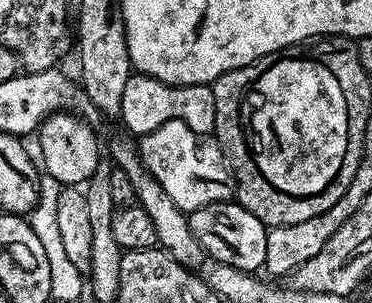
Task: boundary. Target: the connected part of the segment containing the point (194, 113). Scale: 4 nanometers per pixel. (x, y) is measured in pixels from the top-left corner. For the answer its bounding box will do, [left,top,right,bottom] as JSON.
[118,73,214,137]

